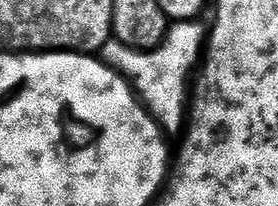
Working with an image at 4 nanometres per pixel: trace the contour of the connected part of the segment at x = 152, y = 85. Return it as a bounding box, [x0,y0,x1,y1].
[102,20,206,137]

